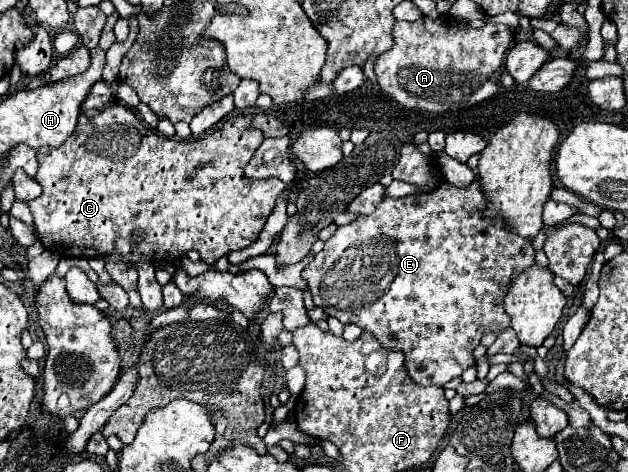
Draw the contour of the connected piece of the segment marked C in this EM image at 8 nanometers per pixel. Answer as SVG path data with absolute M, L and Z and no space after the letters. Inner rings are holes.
M113 104L91 118L81 114L77 130L59 148L37 150L39 172L35 180L41 184L43 194L29 202L37 238L45 250L59 258L107 256L113 252L115 240L123 236L133 246L131 262L139 258L151 262L175 260L189 250L197 250L209 266L231 250L247 248L259 238L267 216L275 208L277 196L287 188L277 178L249 180L243 176L243 168L263 142L263 134L251 126L251 118L251 114L233 114L221 130L215 128L203 134L203 138L177 142L151 130L135 112L121 104ZM133 228L145 232L137 246L131 240Z

